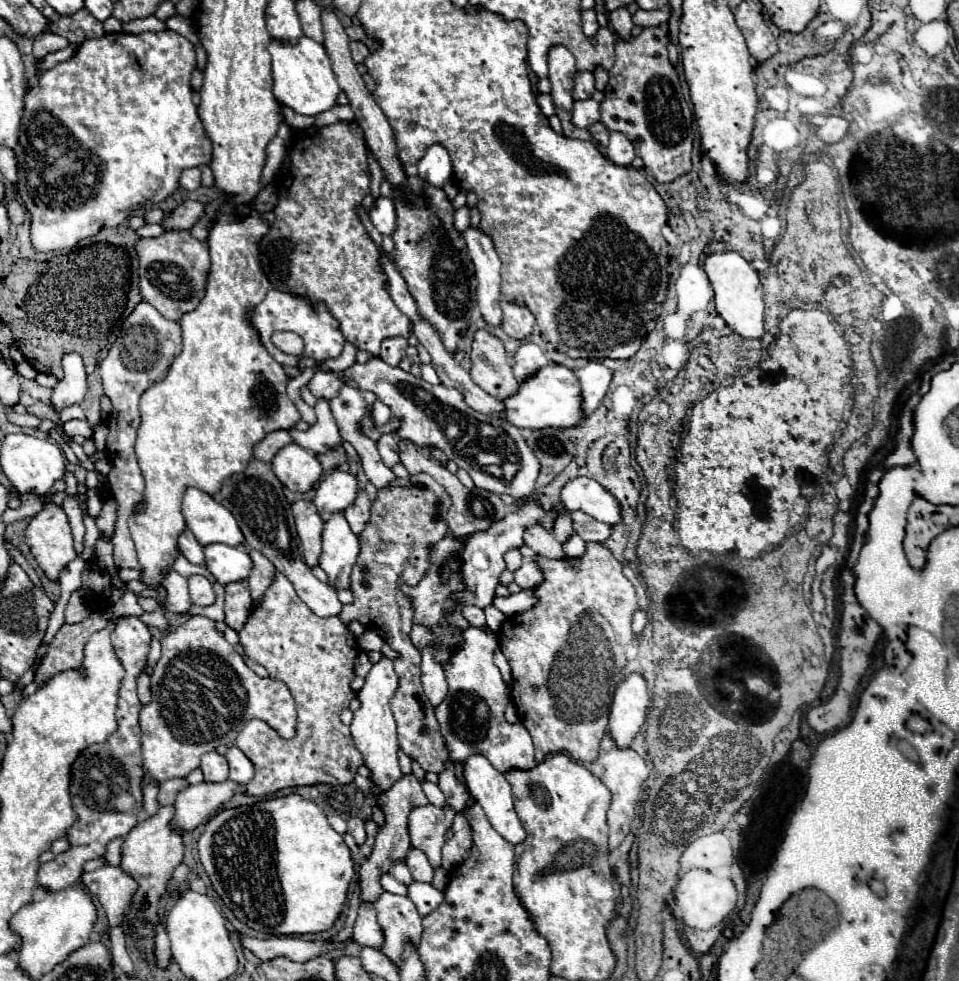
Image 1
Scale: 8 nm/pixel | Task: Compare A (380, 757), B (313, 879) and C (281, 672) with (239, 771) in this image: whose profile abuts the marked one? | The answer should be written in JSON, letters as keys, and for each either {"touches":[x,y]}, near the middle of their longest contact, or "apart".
{"A":"apart","B":"apart","C":{"touches":[248,760]}}

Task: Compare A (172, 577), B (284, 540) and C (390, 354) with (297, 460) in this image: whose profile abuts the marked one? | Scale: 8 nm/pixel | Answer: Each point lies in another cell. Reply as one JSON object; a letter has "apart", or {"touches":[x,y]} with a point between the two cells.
{"A":"apart","B":{"touches":[276,475]},"C":"apart"}

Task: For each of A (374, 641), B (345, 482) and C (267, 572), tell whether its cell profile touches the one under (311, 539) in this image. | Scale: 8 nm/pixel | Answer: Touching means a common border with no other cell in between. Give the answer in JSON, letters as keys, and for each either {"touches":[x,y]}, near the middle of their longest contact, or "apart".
{"A":"apart","B":{"touches":[317,511]},"C":"apart"}

